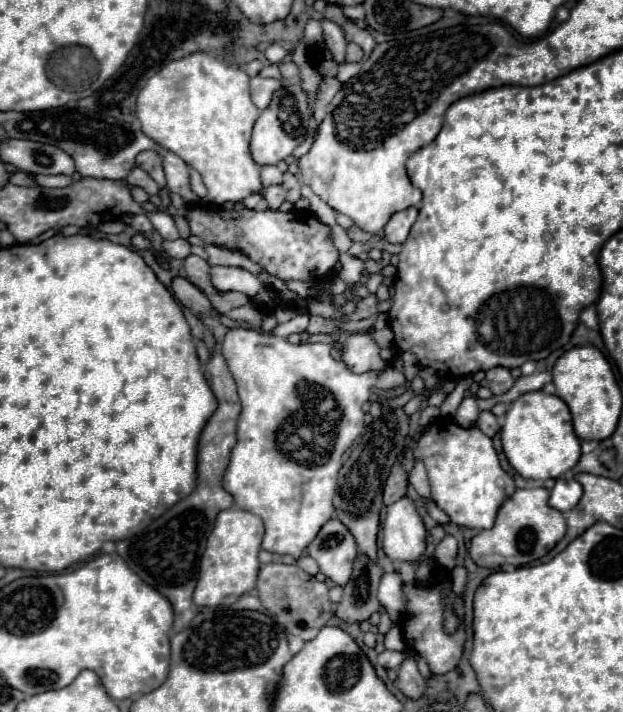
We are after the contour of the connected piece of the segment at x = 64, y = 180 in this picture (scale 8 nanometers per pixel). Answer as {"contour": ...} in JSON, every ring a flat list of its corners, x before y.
{"contour":[[39,175,35,181,43,187,69,187,73,183,73,179,67,175]]}

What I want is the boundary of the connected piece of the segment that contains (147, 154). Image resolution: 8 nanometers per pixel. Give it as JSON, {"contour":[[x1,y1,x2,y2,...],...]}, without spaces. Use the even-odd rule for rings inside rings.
{"contour":[[143,151,141,155,137,155,137,165,155,179,159,189,165,189,165,175,161,171,161,159,157,159,153,151]]}

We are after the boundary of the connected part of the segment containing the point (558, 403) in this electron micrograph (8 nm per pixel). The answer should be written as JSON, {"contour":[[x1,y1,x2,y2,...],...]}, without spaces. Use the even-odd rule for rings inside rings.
{"contour":[[543,391,525,393,511,403,501,427,501,445,509,465,523,479,557,479,581,457,581,447,573,433,569,407,557,395,547,395]]}

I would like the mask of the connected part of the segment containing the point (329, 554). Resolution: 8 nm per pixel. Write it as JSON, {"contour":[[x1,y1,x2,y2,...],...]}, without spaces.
{"contour":[[329,519,317,537,307,547,307,553,317,561,319,571,335,585,347,585,351,579,357,545,349,529,339,519]]}

